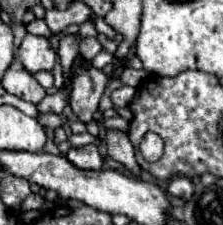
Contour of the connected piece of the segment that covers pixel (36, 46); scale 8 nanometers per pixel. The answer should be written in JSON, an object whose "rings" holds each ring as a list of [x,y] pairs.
{"rings":[[[27,33],[21,47],[19,47],[19,59],[23,63],[23,67],[29,73],[37,73],[37,71],[53,71],[55,67],[55,59],[57,53],[51,47],[47,37],[37,37]]]}

